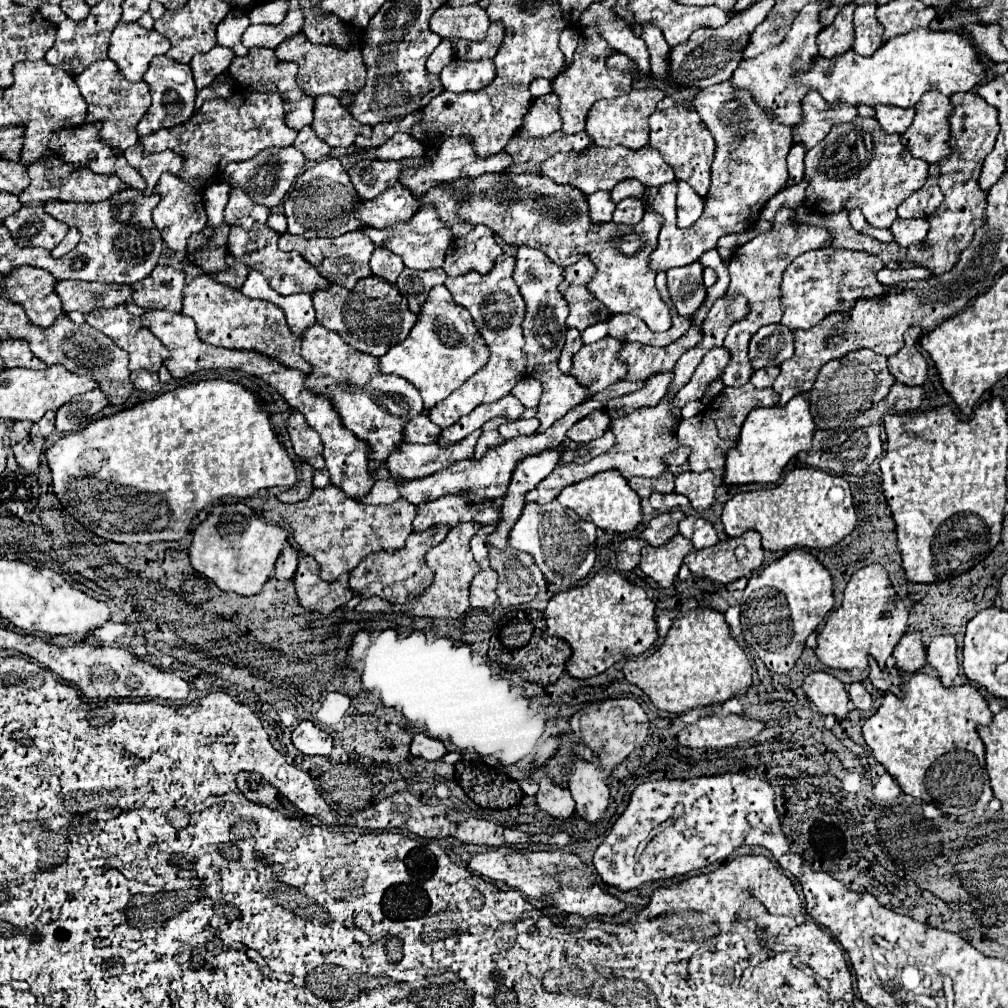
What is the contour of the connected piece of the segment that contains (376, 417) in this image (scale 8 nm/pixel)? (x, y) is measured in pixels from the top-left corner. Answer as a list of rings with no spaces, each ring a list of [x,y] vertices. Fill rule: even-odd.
[[[314,324],[304,334],[300,354],[310,366],[314,366],[306,376],[306,388],[312,394],[330,398],[344,428],[368,444],[368,470],[376,472],[386,462],[388,452],[392,452],[396,444],[402,444],[404,424],[424,412],[424,406],[420,404],[420,392],[400,376],[382,374],[378,370],[378,358],[354,350],[342,340],[340,334],[326,330],[320,324]],[[388,394],[402,398],[388,398]]]

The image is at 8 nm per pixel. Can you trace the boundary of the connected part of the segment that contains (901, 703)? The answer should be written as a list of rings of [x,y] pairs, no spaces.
[[[922,672],[912,674],[910,682],[902,684],[902,692],[902,698],[892,692],[886,692],[878,712],[870,716],[862,726],[864,740],[872,750],[872,756],[888,770],[888,774],[898,782],[904,794],[910,794],[926,804],[936,804],[940,810],[968,808],[978,800],[988,802],[992,798],[992,792],[986,774],[984,744],[976,730],[978,726],[988,726],[992,722],[992,712],[984,696],[968,684],[944,688],[938,678]]]

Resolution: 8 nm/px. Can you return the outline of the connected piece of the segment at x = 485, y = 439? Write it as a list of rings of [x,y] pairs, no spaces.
[[[492,418],[492,420],[488,420],[488,422],[482,426],[482,434],[480,434],[478,444],[476,444],[476,456],[474,456],[476,460],[480,460],[480,458],[486,454],[488,448],[500,446],[500,444],[506,442],[506,440],[500,436],[500,432],[498,432],[498,426],[504,424],[504,422],[506,422],[506,418]]]

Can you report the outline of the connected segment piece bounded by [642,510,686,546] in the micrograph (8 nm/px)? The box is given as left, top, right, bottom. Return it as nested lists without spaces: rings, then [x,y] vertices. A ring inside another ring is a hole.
[[[668,512],[658,514],[642,532],[642,538],[648,540],[652,546],[664,546],[672,536],[678,534],[678,522],[684,518],[684,512]]]

